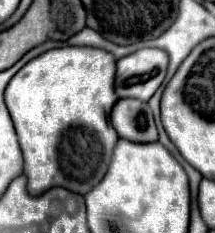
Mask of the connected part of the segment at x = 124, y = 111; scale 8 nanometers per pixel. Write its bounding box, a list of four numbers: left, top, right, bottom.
[112,99,158,143]

